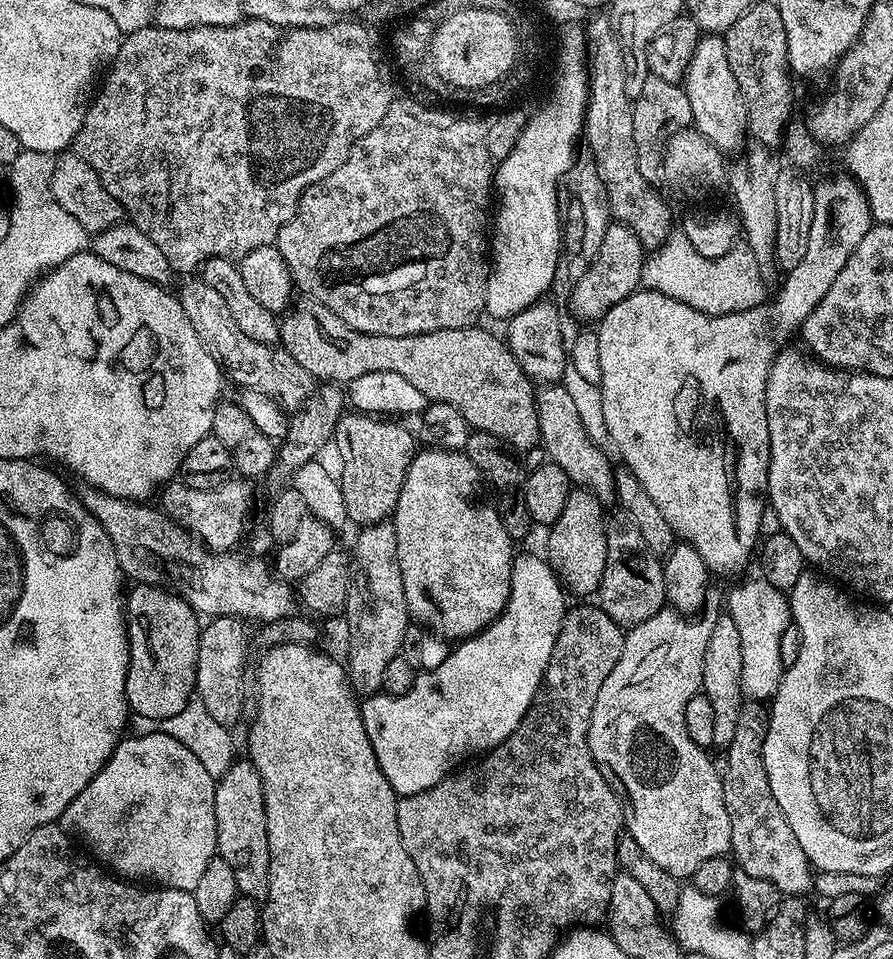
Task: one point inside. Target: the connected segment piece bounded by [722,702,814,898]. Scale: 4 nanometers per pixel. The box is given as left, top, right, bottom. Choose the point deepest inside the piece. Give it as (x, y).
(764, 845)

